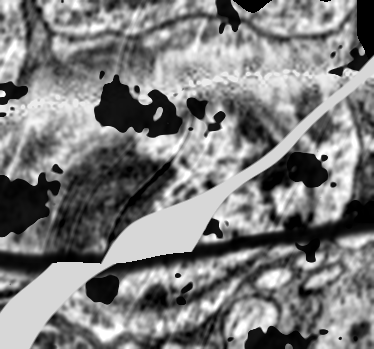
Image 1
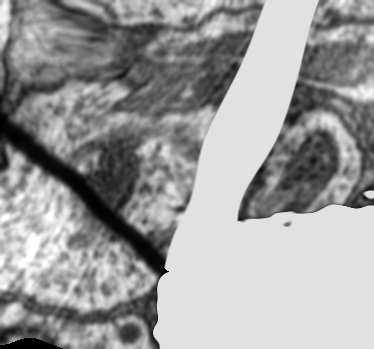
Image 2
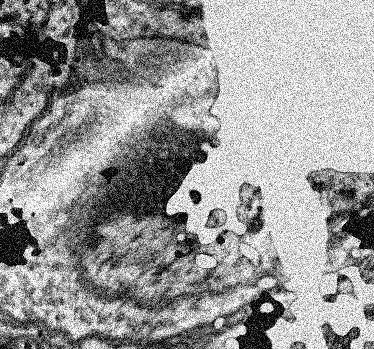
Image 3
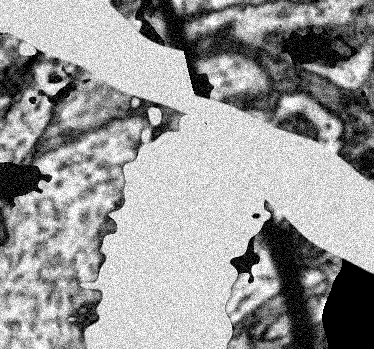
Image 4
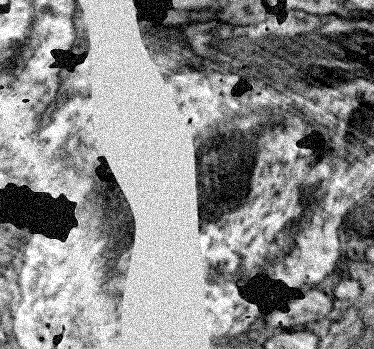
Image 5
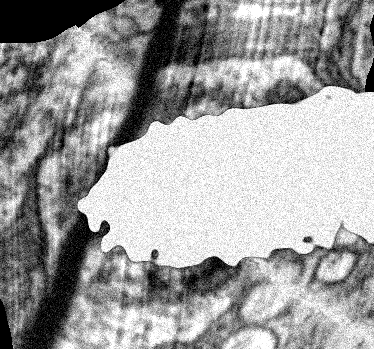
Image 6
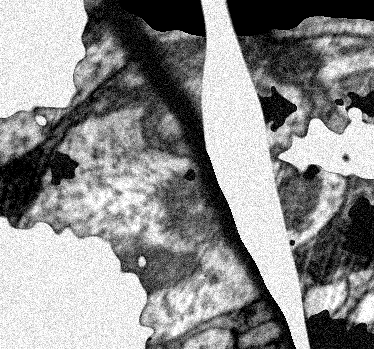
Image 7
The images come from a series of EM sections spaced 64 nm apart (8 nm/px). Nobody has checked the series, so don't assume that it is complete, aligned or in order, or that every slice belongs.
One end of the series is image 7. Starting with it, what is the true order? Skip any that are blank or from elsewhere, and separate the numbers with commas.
7, 4, 2, 5, 6, 3, 1

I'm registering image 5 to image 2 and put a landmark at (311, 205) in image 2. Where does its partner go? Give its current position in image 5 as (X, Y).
(351, 178)

